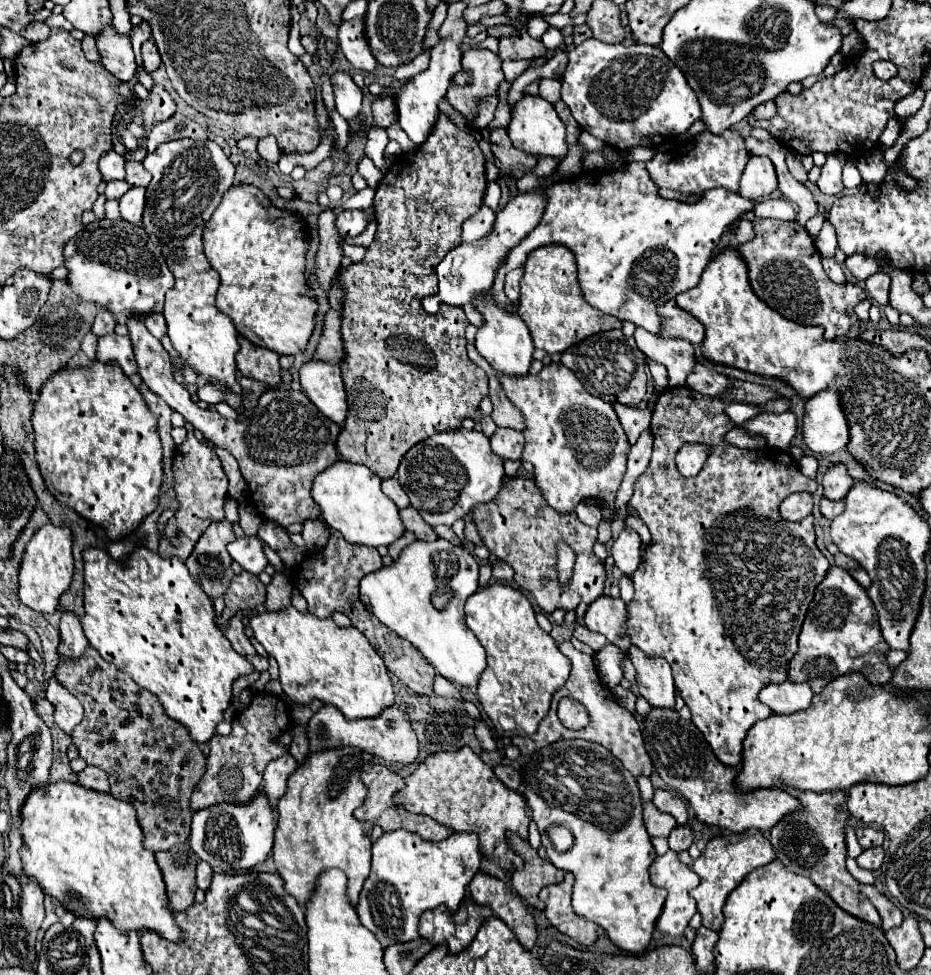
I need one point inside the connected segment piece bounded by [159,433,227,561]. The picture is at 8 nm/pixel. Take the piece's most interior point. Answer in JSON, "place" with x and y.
{"place":[201,484]}

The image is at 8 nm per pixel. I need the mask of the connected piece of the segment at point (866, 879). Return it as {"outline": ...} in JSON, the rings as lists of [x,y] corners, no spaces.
{"outline":[[[847,857],[847,869],[849,869],[849,873],[851,873],[857,881],[861,881],[861,883],[871,883],[871,885],[873,885],[873,881],[875,881],[873,873],[871,873],[871,871],[865,871],[865,869],[859,869],[853,857]]]}

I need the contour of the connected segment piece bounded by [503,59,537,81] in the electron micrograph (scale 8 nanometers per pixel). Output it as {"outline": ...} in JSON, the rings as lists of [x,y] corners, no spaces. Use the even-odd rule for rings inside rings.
{"outline":[[[525,59],[525,61],[503,61],[503,71],[505,71],[505,79],[513,81],[517,79],[525,69],[529,69],[537,59]]]}

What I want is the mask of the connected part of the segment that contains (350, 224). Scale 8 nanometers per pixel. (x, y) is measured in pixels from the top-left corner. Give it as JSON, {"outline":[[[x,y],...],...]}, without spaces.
{"outline":[[[359,209],[341,211],[335,221],[335,227],[341,237],[357,237],[365,229],[365,225],[367,225],[367,217]]]}

